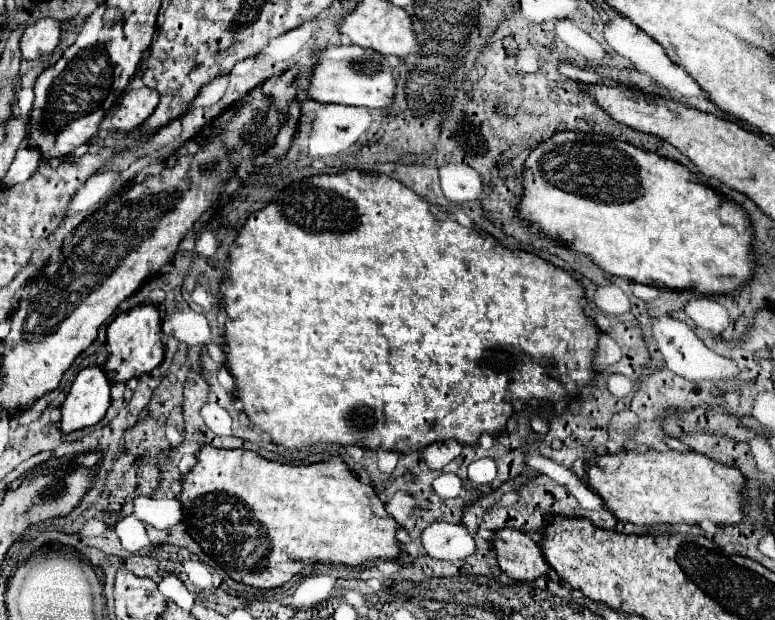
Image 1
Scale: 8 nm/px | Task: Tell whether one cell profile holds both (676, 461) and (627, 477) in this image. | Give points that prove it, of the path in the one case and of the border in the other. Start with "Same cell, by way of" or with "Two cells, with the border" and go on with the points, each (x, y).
Same cell, by way of (640, 468)

